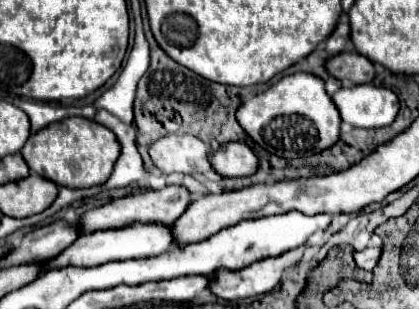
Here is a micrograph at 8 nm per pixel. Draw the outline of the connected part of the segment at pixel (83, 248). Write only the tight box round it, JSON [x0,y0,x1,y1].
[43,223,173,271]

